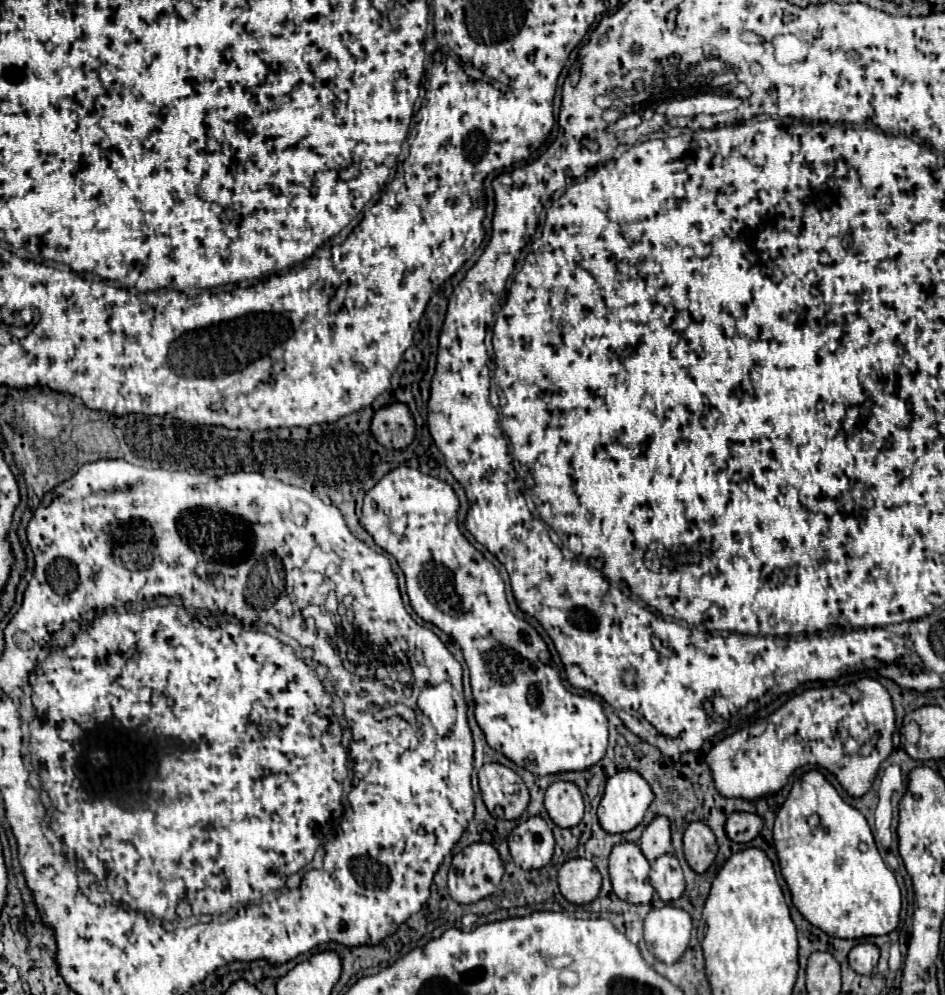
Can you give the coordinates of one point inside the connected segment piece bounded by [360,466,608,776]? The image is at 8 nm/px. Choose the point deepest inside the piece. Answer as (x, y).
(522, 707)

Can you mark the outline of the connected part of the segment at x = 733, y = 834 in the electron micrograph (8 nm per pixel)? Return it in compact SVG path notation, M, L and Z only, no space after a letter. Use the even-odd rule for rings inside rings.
M734 812L726 820L726 834L734 842L750 842L762 830L762 818L750 812Z

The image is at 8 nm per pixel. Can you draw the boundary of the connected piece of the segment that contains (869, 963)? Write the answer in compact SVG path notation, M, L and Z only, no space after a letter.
M862 942L850 950L848 962L850 962L850 968L856 970L858 974L870 974L878 962L878 956L880 956L878 946L874 946L872 942Z

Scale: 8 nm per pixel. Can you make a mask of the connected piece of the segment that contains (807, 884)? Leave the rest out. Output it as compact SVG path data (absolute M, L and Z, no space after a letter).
M808 770L794 782L788 798L776 814L774 846L794 906L816 928L828 932L830 936L852 940L864 936L882 936L898 926L902 908L900 888L874 844L874 836L866 818L854 806L846 804L836 788L818 770Z

